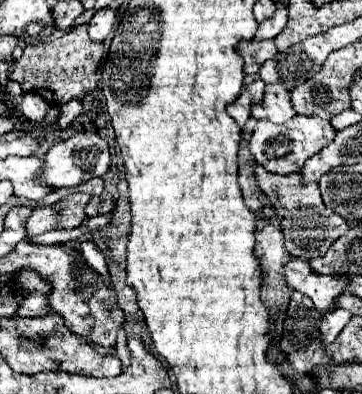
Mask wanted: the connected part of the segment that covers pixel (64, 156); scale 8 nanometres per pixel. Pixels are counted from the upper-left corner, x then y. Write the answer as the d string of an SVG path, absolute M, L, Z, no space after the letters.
M80 132L68 140L62 140L58 144L54 144L42 158L44 168L36 174L36 182L40 182L42 186L78 186L94 176L102 176L108 166L110 166L110 148L108 142L102 140L98 134L88 134L88 132Z

